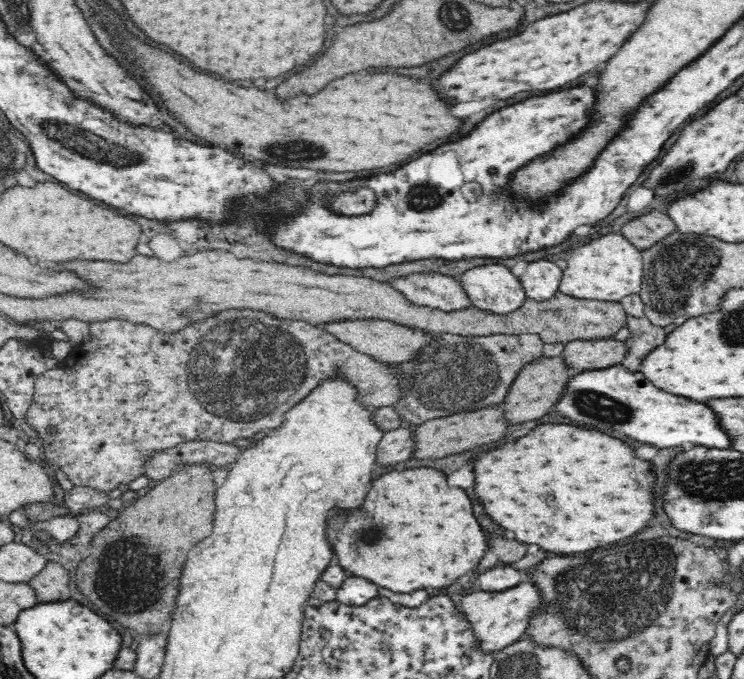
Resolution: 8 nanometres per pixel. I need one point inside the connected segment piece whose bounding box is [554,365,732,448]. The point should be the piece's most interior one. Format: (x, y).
(609, 400)

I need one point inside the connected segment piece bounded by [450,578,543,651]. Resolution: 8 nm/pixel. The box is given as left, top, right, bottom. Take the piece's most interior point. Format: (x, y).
(499, 618)

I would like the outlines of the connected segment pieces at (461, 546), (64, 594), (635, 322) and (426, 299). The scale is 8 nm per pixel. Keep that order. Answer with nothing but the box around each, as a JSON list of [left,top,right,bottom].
[[326,468,486,592],[28,562,70,603],[627,316,666,358],[392,274,474,313]]

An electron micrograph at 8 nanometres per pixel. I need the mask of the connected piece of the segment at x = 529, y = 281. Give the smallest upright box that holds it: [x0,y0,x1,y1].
[519,260,562,303]

